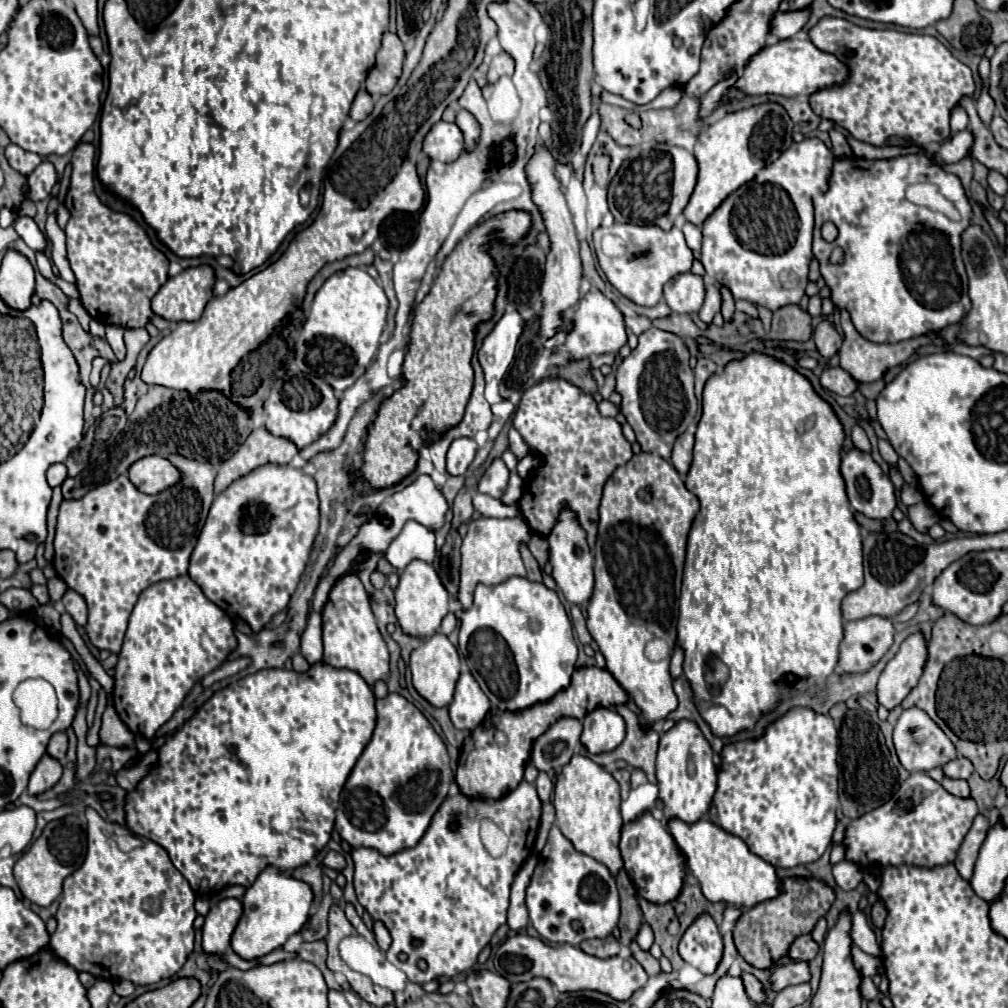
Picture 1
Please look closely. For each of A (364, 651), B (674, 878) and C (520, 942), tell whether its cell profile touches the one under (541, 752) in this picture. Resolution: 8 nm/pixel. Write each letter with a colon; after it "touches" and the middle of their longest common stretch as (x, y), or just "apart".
A: apart
B: apart
C: apart

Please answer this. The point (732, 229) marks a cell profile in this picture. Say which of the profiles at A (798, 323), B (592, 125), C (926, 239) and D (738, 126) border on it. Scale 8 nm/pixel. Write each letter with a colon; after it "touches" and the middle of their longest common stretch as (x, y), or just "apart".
A: touches (785, 305)
B: apart
C: touches (814, 209)
D: touches (745, 183)

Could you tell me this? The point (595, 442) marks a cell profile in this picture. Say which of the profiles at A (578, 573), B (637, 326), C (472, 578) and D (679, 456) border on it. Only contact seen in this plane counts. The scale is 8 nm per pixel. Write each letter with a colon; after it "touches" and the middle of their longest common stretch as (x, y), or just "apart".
A: touches (577, 521)
B: apart
C: touches (526, 523)
D: apart

